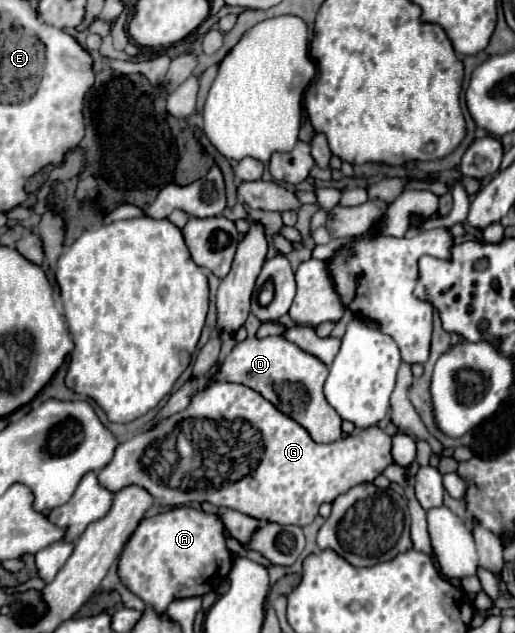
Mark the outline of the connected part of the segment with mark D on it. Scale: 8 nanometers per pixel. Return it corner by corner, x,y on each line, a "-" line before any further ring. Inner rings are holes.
253,335
237,343
233,351
225,357
225,361
219,363
217,369
203,379
203,383
207,387
215,381
229,381
251,387
267,401
271,401
283,415
291,417
301,427
305,427
315,443
333,443
339,439
339,435
343,435
343,431
341,431
341,417
335,413
335,409
331,409
331,405
323,395
325,379
327,379
327,365
323,365
315,355
303,351
293,341
281,335
265,339

